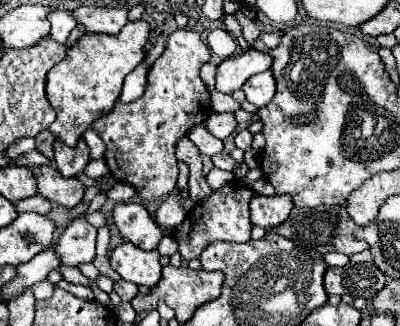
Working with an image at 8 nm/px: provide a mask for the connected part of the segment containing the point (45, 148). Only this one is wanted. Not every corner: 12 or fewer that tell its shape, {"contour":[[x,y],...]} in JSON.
{"contour":[[48,130],[36,136],[36,150],[54,158],[52,144],[56,140]]}

